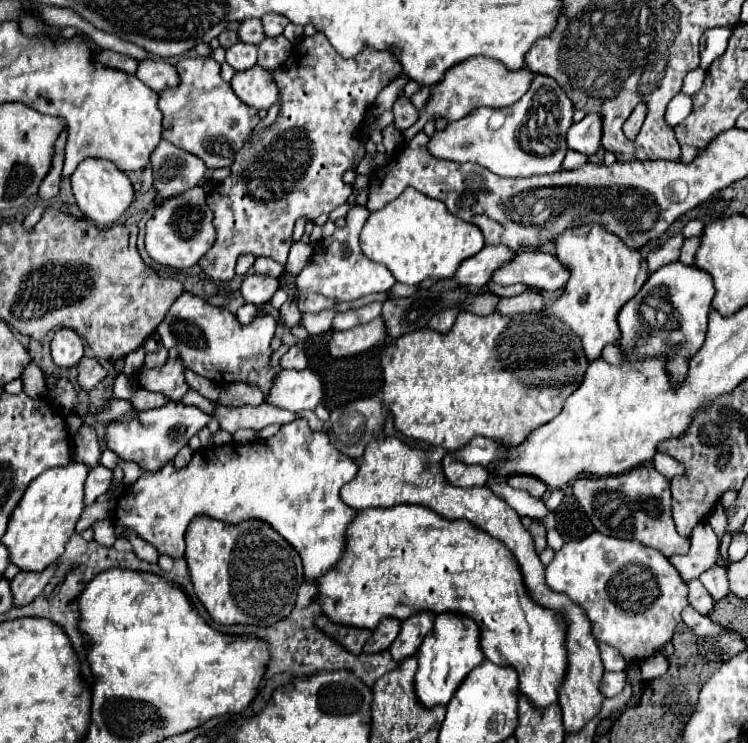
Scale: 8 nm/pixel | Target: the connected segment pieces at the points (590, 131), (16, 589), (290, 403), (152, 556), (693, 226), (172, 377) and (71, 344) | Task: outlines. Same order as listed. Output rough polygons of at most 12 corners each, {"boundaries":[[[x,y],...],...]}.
{"boundaries":[[[589,113],[567,131],[573,151],[593,155],[601,147],[601,117]],[[57,563],[11,579],[15,605],[31,603],[55,575]],[[279,371],[263,403],[315,409],[323,383],[311,371]],[[125,533],[139,559],[157,563],[159,553],[135,533]],[[699,219],[683,227],[683,237],[701,237],[705,223]],[[169,359],[159,369],[141,369],[139,383],[179,401],[189,389],[183,363]],[[59,329],[51,341],[55,365],[73,367],[83,341],[73,329]]]}

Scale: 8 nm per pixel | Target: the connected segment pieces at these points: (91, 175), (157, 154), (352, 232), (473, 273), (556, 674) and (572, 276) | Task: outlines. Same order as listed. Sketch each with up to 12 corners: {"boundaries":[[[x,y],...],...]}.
{"boundaries":[[[105,159],[81,161],[71,187],[85,219],[111,227],[135,197]],[[169,141],[151,153],[153,187],[175,197],[201,185],[207,165]],[[367,207],[321,239],[299,293],[355,301],[395,283],[359,247]],[[503,245],[483,247],[451,277],[457,285],[483,287],[515,253]],[[425,505],[363,509],[319,577],[331,621],[465,613],[533,707],[565,615],[499,539]],[[599,225],[555,239],[569,269],[541,311],[577,335],[587,361],[619,341],[619,309],[647,263]]]}

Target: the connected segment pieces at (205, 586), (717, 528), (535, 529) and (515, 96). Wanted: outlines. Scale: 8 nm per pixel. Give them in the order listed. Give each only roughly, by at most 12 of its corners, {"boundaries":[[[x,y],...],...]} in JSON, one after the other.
{"boundaries":[[[195,517],[193,589],[215,623],[291,613],[299,553],[265,521]],[[720,504],[714,507],[709,516],[718,539],[721,540],[723,529],[727,526],[727,517]],[[521,517],[523,527],[529,529],[537,553],[545,549],[545,533],[541,521]],[[471,57],[431,87],[405,141],[429,121],[453,123],[481,105],[509,107],[531,71]]]}

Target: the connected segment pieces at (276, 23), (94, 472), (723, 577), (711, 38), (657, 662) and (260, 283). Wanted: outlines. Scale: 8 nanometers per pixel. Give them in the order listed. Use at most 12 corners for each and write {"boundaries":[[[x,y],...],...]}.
{"boundaries":[[[271,13],[263,17],[267,37],[283,33],[287,21],[283,15]],[[103,465],[89,469],[85,505],[109,491],[113,471]],[[717,563],[699,581],[719,601],[729,593],[727,565]],[[707,29],[701,37],[701,67],[727,47],[731,29]],[[661,653],[641,661],[641,677],[655,681],[667,671],[667,657]],[[245,275],[239,287],[243,299],[267,303],[279,281],[265,275]]]}

